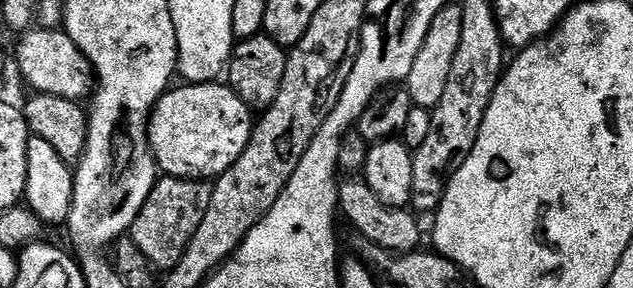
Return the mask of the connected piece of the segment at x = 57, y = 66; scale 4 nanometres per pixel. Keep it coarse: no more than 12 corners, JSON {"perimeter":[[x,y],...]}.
{"perimeter":[[66,31],[22,34],[19,69],[35,93],[82,102],[87,56]]}

